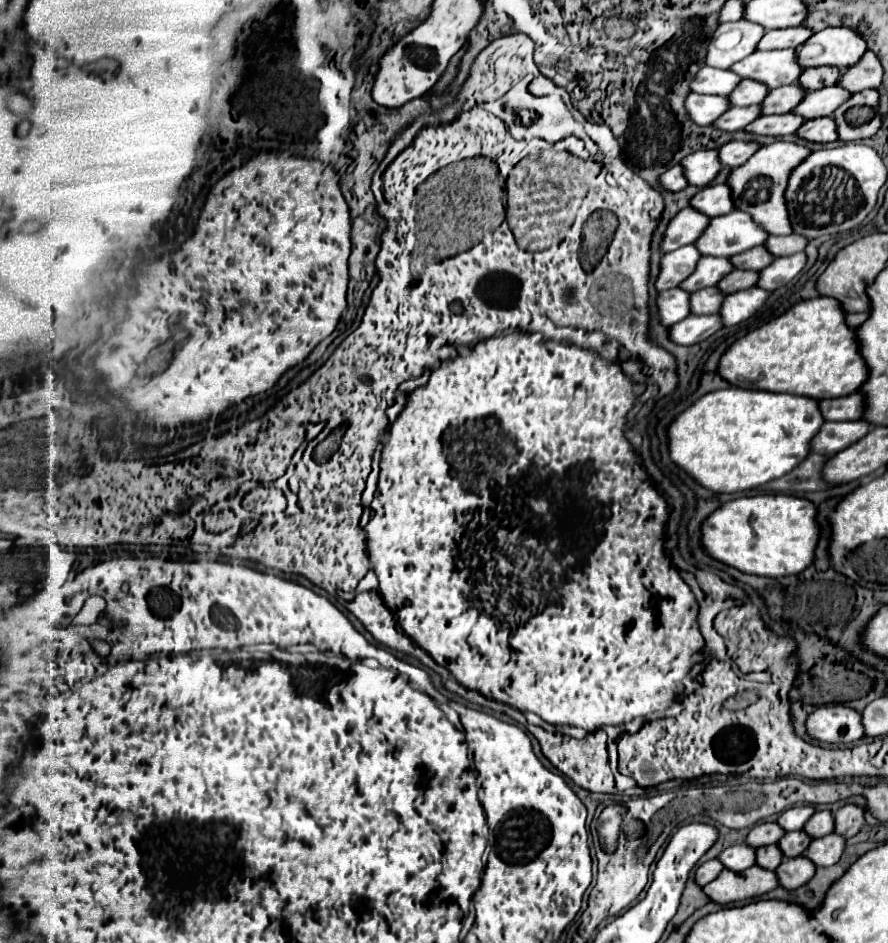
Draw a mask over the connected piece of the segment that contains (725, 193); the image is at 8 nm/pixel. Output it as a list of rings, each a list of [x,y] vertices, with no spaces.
[[[714,184],[714,186],[702,188],[692,198],[692,206],[696,210],[708,214],[710,218],[724,216],[724,214],[728,214],[728,212],[732,212],[736,208],[736,204],[732,202],[732,194],[730,194],[728,184]]]

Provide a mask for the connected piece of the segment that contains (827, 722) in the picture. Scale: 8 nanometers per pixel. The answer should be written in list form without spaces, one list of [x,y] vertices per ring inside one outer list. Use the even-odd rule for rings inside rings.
[[[842,704],[816,708],[808,716],[806,728],[812,738],[828,744],[850,744],[864,736],[860,712]]]

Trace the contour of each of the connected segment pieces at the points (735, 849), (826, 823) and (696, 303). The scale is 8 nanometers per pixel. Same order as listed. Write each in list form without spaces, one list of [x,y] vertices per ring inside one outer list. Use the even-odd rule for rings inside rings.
[[[748,844],[740,846],[730,846],[726,848],[718,860],[728,868],[728,870],[746,870],[750,866],[756,866],[756,848]]]
[[[822,810],[822,812],[816,812],[804,826],[804,830],[812,836],[812,838],[822,838],[826,834],[832,834],[836,828],[836,822],[834,822],[834,812],[830,810]]]
[[[716,286],[694,292],[692,300],[690,300],[692,314],[716,314],[716,312],[720,312],[720,302],[724,302],[726,296],[728,294],[720,292]]]

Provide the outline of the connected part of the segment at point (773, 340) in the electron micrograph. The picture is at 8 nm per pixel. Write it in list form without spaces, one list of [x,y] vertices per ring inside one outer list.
[[[826,296],[802,300],[780,318],[770,320],[768,324],[736,340],[722,356],[718,372],[732,386],[756,388],[756,390],[768,390],[768,392],[790,392],[790,394],[810,396],[818,400],[848,396],[860,390],[862,384],[868,380],[868,366],[860,354],[860,342],[856,340],[854,328],[846,324],[844,310],[840,310],[840,302],[836,302],[836,298],[826,298]]]

